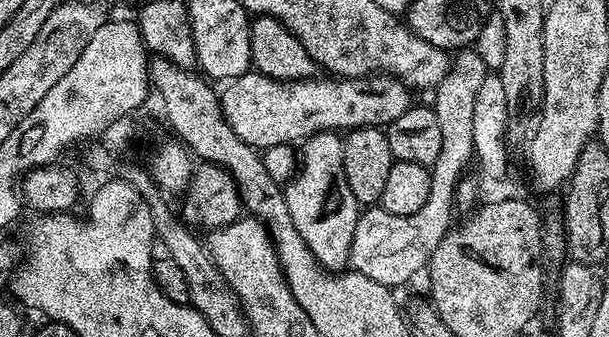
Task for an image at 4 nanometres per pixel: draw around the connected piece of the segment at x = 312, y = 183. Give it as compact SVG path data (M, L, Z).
M336 132L316 133L304 142L303 148L299 153L297 173L284 186L287 211L291 215L291 223L295 223L295 231L303 235L303 243L307 243L319 264L330 271L341 271L350 264L351 243L359 216L357 200L355 195L351 195L351 187L347 187L347 175L343 175L343 140Z

